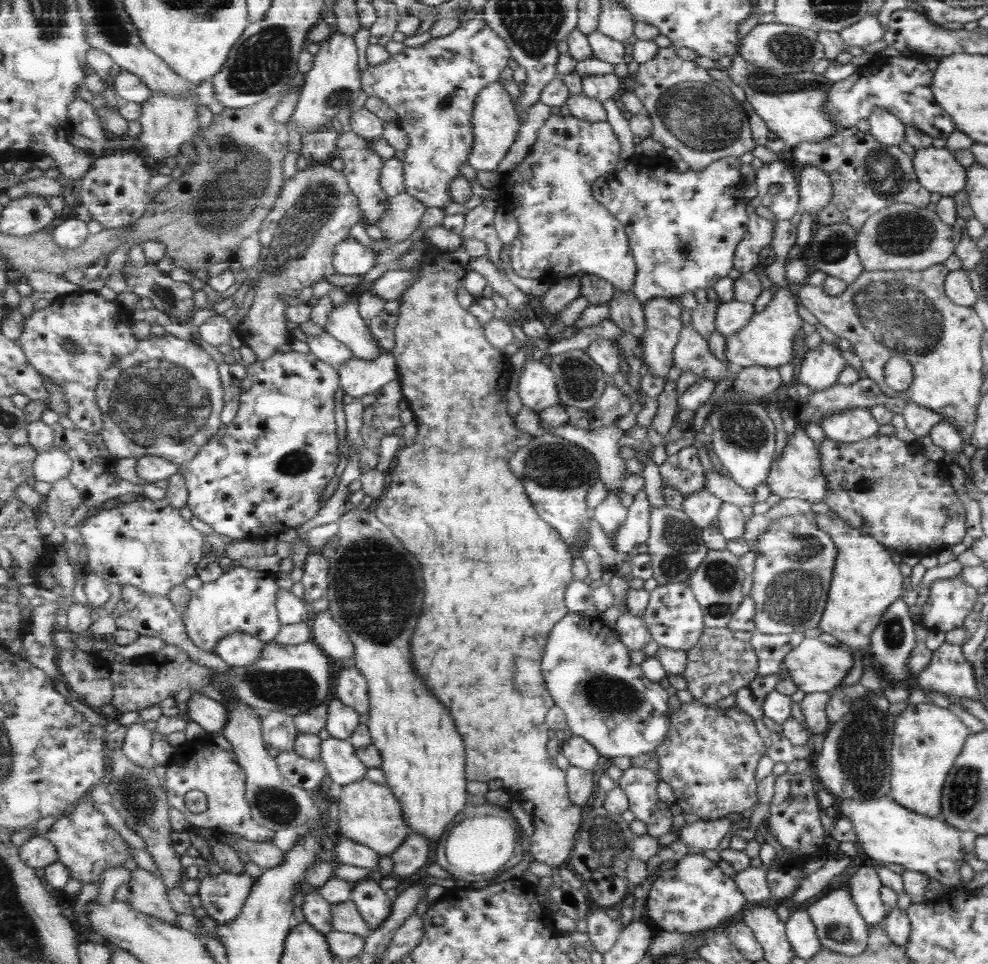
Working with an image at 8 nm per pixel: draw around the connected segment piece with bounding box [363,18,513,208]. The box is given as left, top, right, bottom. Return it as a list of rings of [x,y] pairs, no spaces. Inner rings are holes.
[[[484,18],[470,19],[452,34],[434,37],[420,47],[407,46],[398,54],[392,55],[388,62],[380,65],[369,65],[363,72],[365,85],[364,95],[376,96],[388,102],[398,112],[400,126],[410,132],[410,150],[406,151],[407,192],[417,196],[429,206],[446,208],[454,202],[452,182],[462,177],[462,166],[470,164],[470,156],[476,144],[474,135],[474,110],[478,98],[486,86],[501,83],[505,69],[513,59],[508,41],[493,28]]]

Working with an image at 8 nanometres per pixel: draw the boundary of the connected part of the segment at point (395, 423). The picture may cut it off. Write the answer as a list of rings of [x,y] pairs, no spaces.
[[[400,378],[384,386],[376,396],[377,401],[366,408],[365,425],[361,430],[364,435],[362,469],[367,472],[380,464],[382,439],[386,435],[399,434],[405,426],[402,424],[400,404],[406,396]]]

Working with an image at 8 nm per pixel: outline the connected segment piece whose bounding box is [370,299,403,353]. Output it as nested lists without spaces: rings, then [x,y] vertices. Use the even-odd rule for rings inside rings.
[[[402,299],[392,300],[386,306],[386,310],[372,320],[370,328],[381,341],[381,346],[386,353],[392,353],[396,349],[396,330],[403,310],[402,306]]]

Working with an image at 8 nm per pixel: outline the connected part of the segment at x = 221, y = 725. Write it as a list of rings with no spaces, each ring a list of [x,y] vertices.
[[[198,692],[198,694],[194,694],[188,703],[190,720],[199,723],[209,734],[212,736],[217,732],[224,733],[226,730],[226,726],[230,724],[230,707],[228,707],[228,703],[220,702],[215,700],[214,698],[210,698],[204,693]]]

